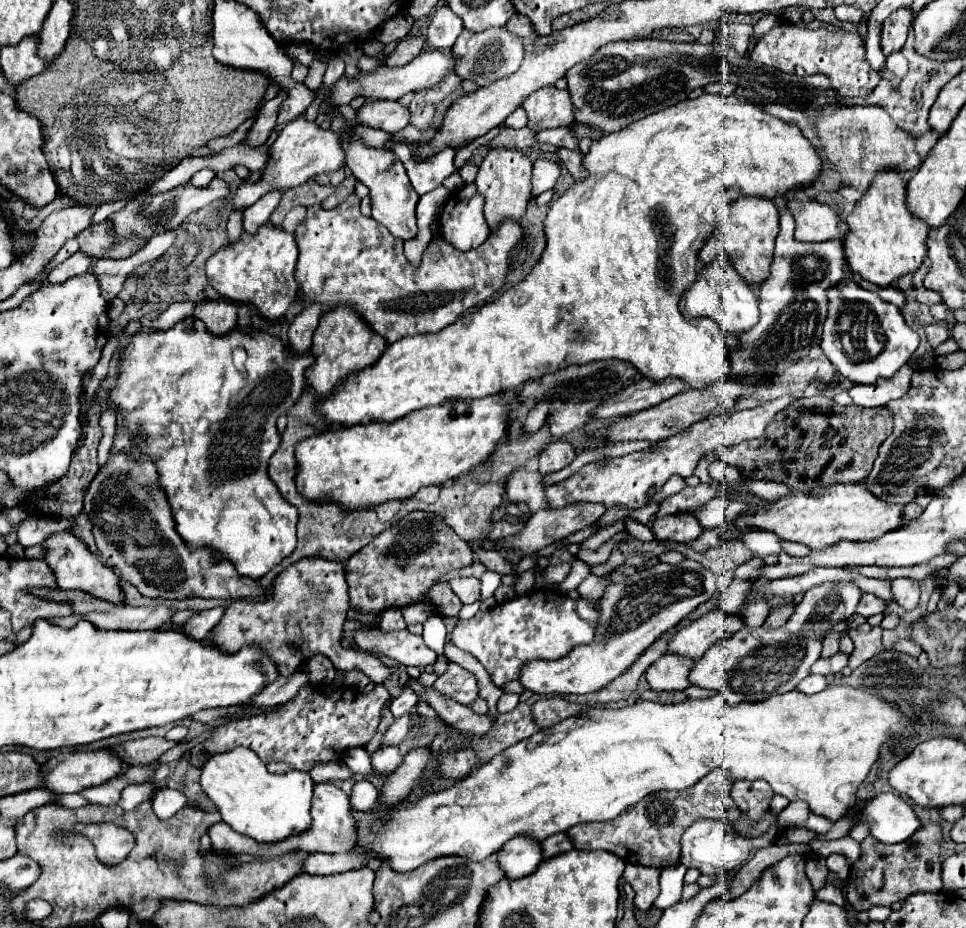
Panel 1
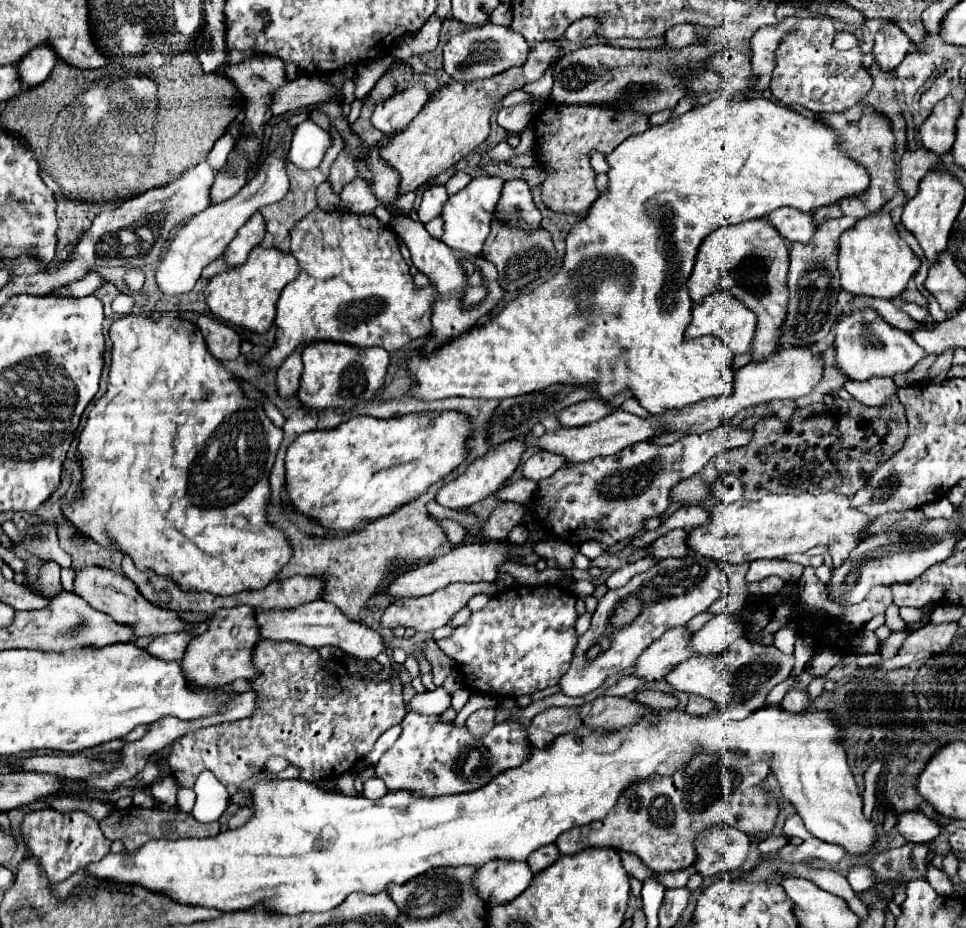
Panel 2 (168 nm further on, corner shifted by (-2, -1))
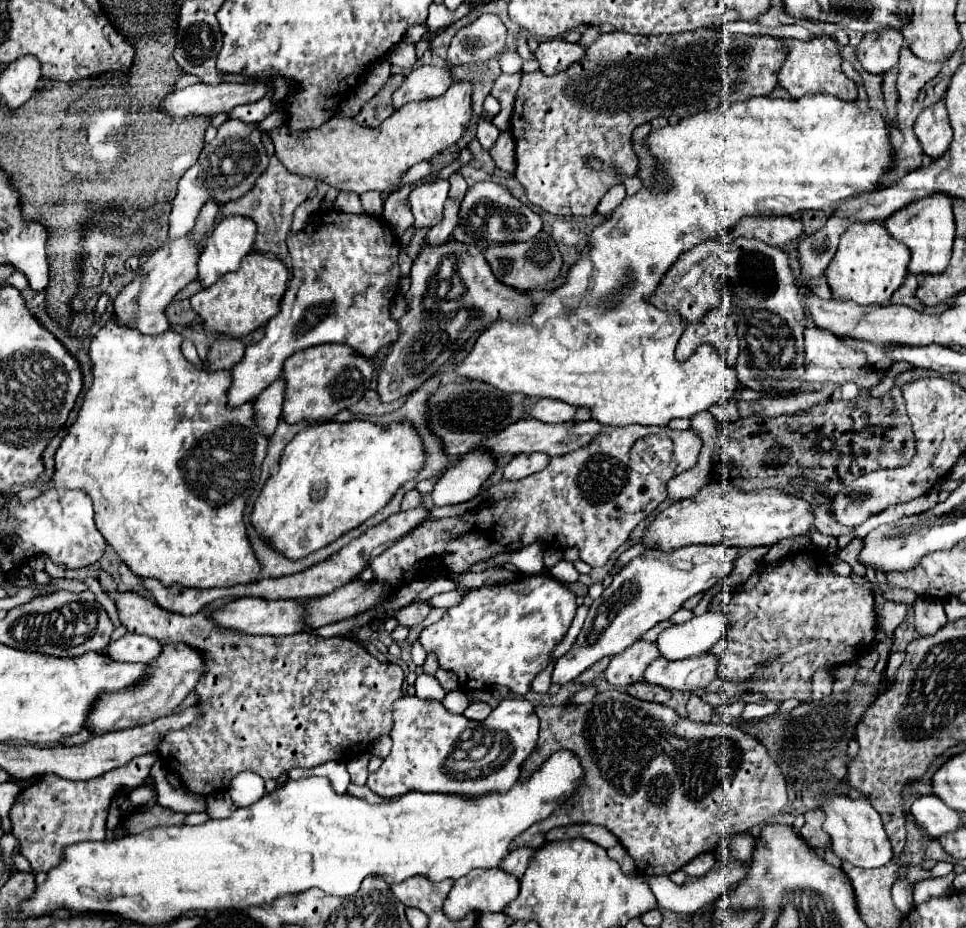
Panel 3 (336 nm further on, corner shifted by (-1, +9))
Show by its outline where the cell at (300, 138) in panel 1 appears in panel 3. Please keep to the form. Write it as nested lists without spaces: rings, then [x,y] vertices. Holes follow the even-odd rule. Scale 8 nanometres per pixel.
[[[179,237],[175,241],[167,241],[161,249],[157,249],[139,269],[131,283],[127,283],[119,295],[113,299],[113,313],[119,325],[135,327],[145,335],[161,335],[169,329],[169,321],[165,317],[165,307],[171,303],[177,291],[197,279],[197,259],[201,255],[201,247],[191,243],[191,237]]]

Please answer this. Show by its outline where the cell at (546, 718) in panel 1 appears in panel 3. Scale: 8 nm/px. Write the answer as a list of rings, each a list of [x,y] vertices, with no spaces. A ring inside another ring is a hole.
[[[603,691],[597,693],[593,697],[591,703],[585,705],[561,705],[561,707],[545,707],[545,705],[537,705],[535,713],[541,721],[541,729],[539,729],[539,741],[537,741],[537,749],[523,761],[521,767],[521,775],[519,781],[525,781],[525,777],[529,777],[529,773],[533,769],[537,769],[537,765],[541,765],[541,761],[545,761],[545,757],[549,757],[549,753],[557,753],[557,749],[569,749],[571,753],[577,753],[577,757],[581,759],[581,767],[585,769],[585,785],[581,785],[579,791],[573,793],[573,797],[569,797],[569,801],[565,801],[565,805],[561,805],[561,809],[557,809],[557,813],[551,813],[549,819],[539,821],[537,825],[533,825],[533,829],[527,829],[525,833],[521,833],[521,837],[517,837],[517,841],[513,841],[513,847],[531,847],[531,849],[539,849],[545,843],[545,833],[553,827],[563,827],[563,825],[573,825],[573,823],[591,823],[591,825],[601,825],[605,829],[609,829],[619,843],[625,847],[625,851],[633,857],[635,865],[639,867],[637,871],[641,875],[669,875],[677,869],[681,869],[683,865],[687,865],[691,859],[695,859],[701,853],[709,853],[715,847],[723,845],[727,839],[727,835],[731,833],[741,833],[741,831],[749,831],[755,825],[767,823],[771,821],[787,803],[787,783],[783,779],[783,773],[779,771],[779,767],[775,765],[775,761],[767,755],[767,749],[761,745],[761,741],[757,741],[755,737],[743,733],[737,727],[723,727],[723,725],[713,725],[713,723],[693,723],[689,719],[679,717],[671,707],[667,705],[659,705],[659,703],[649,703],[649,701],[639,701],[623,691]]]

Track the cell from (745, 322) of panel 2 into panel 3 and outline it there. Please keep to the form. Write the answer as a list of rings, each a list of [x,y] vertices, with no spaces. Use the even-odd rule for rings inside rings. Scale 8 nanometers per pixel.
[[[711,309],[699,325],[685,327],[677,345],[677,359],[687,361],[699,345],[713,345],[723,357],[725,365],[731,369],[735,367],[735,359],[739,355],[735,323],[729,321],[719,309]]]

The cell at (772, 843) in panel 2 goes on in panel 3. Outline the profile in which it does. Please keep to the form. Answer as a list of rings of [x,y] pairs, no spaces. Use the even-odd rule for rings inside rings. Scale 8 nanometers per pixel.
[[[735,833],[729,835],[729,857],[737,863],[751,861],[751,851],[755,845],[755,837],[751,833]]]

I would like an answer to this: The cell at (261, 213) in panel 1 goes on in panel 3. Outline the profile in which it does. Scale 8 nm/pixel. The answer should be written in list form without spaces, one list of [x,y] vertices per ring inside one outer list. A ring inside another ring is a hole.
[[[233,215],[233,217],[225,217],[221,219],[211,235],[205,237],[203,241],[203,251],[201,251],[201,257],[197,261],[197,267],[199,267],[199,275],[197,275],[197,281],[201,283],[201,287],[211,287],[219,277],[223,277],[225,273],[229,271],[237,271],[239,265],[241,265],[241,259],[251,251],[251,245],[253,245],[253,235],[255,235],[255,223],[253,221],[247,221],[245,217],[239,217],[239,215]]]

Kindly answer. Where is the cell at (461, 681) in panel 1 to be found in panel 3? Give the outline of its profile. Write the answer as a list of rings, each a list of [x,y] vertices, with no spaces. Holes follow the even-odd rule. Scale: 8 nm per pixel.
[[[437,669],[435,673],[433,673],[433,677],[441,683],[441,687],[449,693],[449,691],[455,691],[455,689],[459,689],[459,681],[457,681],[457,675],[453,675],[453,673],[449,673],[449,671],[441,671],[441,669]]]

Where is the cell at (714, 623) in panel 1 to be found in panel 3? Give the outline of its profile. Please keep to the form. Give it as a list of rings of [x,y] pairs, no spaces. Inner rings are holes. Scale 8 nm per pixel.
[[[635,641],[625,651],[611,657],[611,663],[603,671],[605,679],[615,687],[633,685],[633,683],[641,681],[645,667],[657,657],[661,657],[657,651],[657,643]]]

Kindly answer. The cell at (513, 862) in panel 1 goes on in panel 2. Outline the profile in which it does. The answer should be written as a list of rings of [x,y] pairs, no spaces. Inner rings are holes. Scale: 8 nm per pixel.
[[[486,863],[474,875],[474,885],[486,903],[506,903],[520,895],[532,881],[528,863]]]

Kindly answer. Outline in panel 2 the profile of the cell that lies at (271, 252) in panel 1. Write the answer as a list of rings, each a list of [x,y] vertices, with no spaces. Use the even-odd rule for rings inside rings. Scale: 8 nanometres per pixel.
[[[254,247],[248,261],[242,267],[230,267],[220,275],[214,275],[206,285],[206,303],[214,317],[224,323],[254,331],[266,333],[276,319],[276,303],[282,289],[298,277],[298,261],[292,253],[284,253],[276,247]]]

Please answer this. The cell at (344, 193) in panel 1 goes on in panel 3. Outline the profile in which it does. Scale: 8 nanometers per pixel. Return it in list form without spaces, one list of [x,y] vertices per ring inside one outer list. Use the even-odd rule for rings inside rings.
[[[393,75],[389,77],[389,81],[383,85],[383,89],[355,115],[355,121],[359,125],[367,125],[367,127],[377,127],[381,125],[387,117],[391,117],[395,113],[393,109],[393,101],[391,95],[393,91],[397,91],[403,83],[403,75]]]

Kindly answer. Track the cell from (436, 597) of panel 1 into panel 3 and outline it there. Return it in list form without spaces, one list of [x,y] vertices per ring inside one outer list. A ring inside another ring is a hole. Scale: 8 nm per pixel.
[[[409,603],[397,611],[395,619],[399,621],[399,625],[413,627],[413,625],[419,625],[429,615],[429,611],[431,611],[431,607],[427,603]]]

